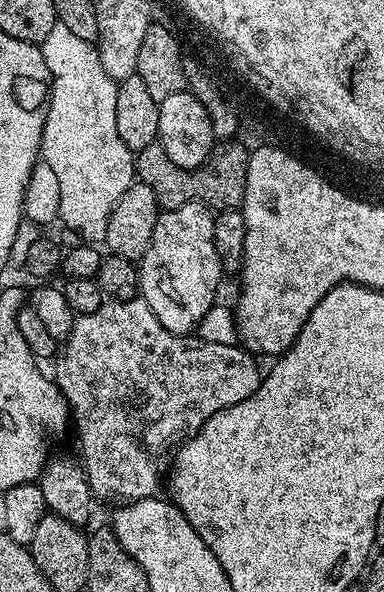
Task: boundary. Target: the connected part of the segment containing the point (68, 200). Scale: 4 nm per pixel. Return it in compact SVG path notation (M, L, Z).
M55 21L52 32L48 32L48 36L44 36L44 40L40 43L40 49L51 77L48 105L46 108L46 122L42 126L42 148L40 151L40 158L41 161L49 164L52 168L52 172L56 172L56 177L60 183L59 219L68 228L75 230L76 233L78 233L79 239L85 240L90 244L98 244L105 239L106 229L108 228L108 216L112 212L116 200L120 200L120 196L124 196L124 192L136 178L135 155L126 147L124 140L120 140L120 132L116 132L116 92L118 91L118 83L108 76L108 72L104 72L104 68L98 59L97 49L95 49L91 43L80 40L80 36L76 36L67 25L63 24L63 22Z

